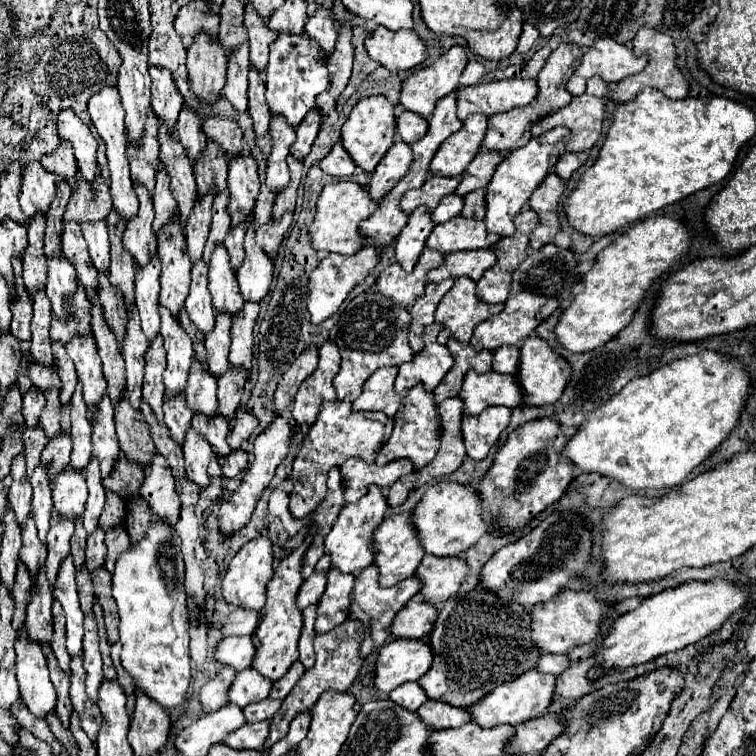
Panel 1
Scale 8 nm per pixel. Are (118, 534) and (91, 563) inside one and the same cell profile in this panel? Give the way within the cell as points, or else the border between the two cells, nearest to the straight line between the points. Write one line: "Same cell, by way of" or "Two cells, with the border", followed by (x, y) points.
Two cells, with the border (104, 566), (104, 561), (107, 553), (107, 547), (105, 544), (105, 532)

